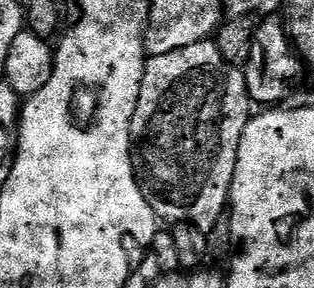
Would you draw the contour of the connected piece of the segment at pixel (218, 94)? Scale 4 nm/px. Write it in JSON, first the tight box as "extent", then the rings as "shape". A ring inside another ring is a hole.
{"extent":[129,41,251,232],"shape":[[[202,41],[195,45],[183,45],[183,49],[175,49],[171,53],[154,55],[145,64],[143,81],[137,89],[137,104],[135,113],[129,120],[129,141],[131,144],[131,169],[137,178],[137,186],[140,195],[145,198],[145,203],[151,205],[154,216],[158,220],[166,219],[166,224],[193,223],[204,232],[209,232],[212,227],[223,219],[227,211],[229,192],[233,189],[233,174],[237,168],[237,154],[241,138],[245,132],[245,126],[251,118],[251,100],[249,98],[250,84],[245,83],[244,70],[240,66],[234,66],[225,62],[223,53],[217,47],[216,42]]]}

